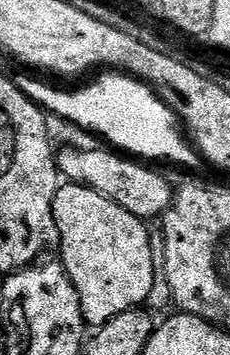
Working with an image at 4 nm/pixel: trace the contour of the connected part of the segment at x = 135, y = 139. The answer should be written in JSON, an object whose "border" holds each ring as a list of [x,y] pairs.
{"border":[[[104,72],[98,77],[76,92],[62,92],[30,78],[18,78],[16,83],[29,99],[45,111],[84,130],[96,132],[108,140],[111,147],[127,155],[150,162],[164,160],[188,168],[196,168],[202,163],[197,151],[186,138],[182,138],[176,115],[147,83],[122,72]]]}

